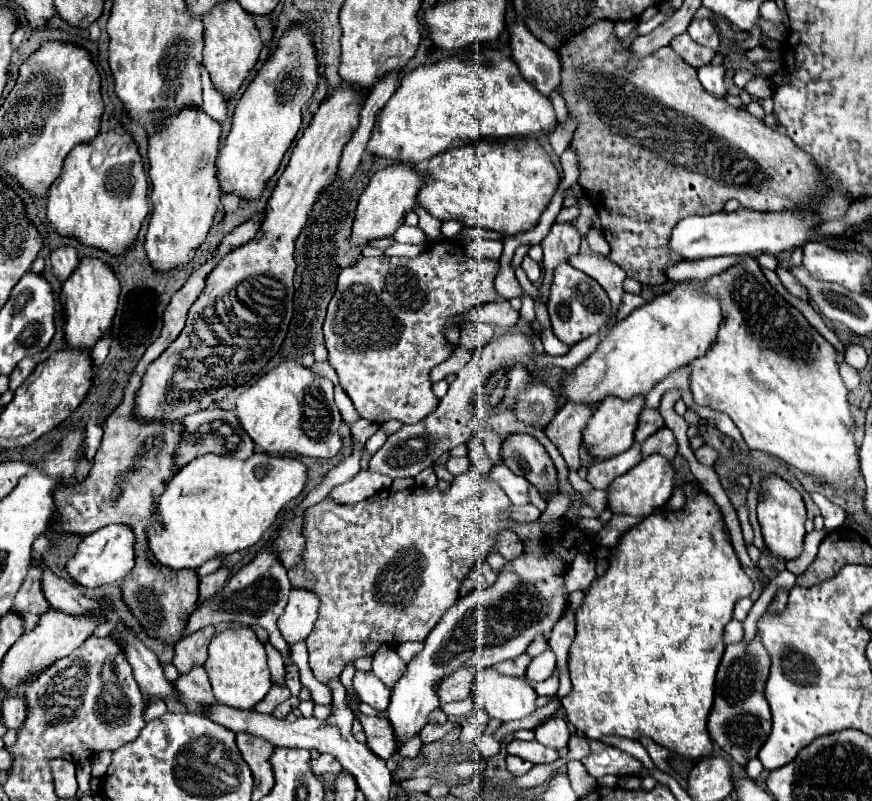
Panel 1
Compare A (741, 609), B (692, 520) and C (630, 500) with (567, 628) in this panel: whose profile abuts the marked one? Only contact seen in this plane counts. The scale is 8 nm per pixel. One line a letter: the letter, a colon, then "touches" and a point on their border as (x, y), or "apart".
A: apart
B: touches (568, 657)
C: apart

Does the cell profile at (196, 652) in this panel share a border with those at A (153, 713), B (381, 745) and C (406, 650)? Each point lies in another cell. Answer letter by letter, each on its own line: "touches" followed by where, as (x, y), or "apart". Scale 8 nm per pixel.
A: apart
B: apart
C: apart

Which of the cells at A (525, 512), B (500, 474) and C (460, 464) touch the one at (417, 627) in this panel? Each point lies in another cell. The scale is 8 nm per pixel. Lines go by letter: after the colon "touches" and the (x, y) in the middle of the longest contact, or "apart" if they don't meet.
A: touches (509, 515)
B: touches (501, 489)
C: touches (463, 473)

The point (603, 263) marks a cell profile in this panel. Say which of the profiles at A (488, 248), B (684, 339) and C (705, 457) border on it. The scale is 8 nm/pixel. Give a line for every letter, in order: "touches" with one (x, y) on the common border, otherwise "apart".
A: apart
B: touches (608, 330)
C: apart

